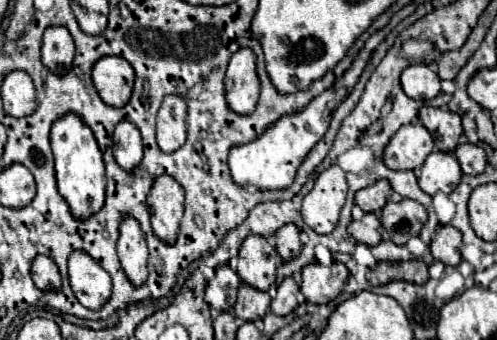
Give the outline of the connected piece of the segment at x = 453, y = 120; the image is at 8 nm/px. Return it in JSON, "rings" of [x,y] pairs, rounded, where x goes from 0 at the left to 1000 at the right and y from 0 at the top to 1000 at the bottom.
{"rings":[[[853,312],[845,324],[845,353],[865,382],[865,394],[877,394],[873,418],[885,447],[913,447],[922,406],[930,400],[930,359],[918,329]]]}

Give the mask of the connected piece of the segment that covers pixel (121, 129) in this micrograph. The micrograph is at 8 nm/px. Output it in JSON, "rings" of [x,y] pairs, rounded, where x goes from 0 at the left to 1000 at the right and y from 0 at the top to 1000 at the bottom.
{"rings":[[[241,359],[229,382],[229,429],[225,429],[229,471],[254,506],[270,500],[286,471],[286,406],[274,371],[262,359]]]}

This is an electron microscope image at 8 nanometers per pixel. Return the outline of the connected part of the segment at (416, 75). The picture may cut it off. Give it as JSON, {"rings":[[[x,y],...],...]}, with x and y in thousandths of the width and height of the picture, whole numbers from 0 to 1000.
{"rings":[[[829,188],[809,212],[809,259],[833,294],[869,294],[885,276],[885,229],[861,188]]]}

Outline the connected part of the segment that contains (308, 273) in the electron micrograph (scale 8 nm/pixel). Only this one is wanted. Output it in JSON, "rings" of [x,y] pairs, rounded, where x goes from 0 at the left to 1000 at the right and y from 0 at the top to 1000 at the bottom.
{"rings":[[[632,771],[608,794],[604,859],[628,894],[660,894],[680,865],[688,865],[696,824],[700,824],[700,788],[692,776],[672,771],[668,782],[648,782]]]}

